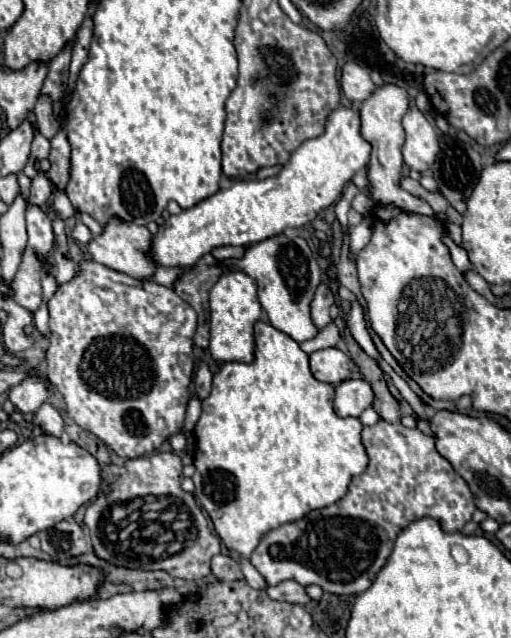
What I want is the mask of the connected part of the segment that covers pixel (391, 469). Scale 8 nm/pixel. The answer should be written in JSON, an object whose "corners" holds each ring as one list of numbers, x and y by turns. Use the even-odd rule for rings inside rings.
{"corners":[[380,419,376,425,364,427,362,443,370,457,370,465,362,475,352,479,346,497,330,507,312,511,300,521,286,523,270,531,262,537,260,545,250,555,250,563,260,571,268,585,278,585,286,579,294,579,300,585,316,583,324,591,336,595,360,595,372,585,376,573,386,565,398,533,406,529,412,521,432,517,446,533,456,533,472,519,476,505,470,487,436,451,436,443,432,437,420,433,418,429,408,429,402,423,392,425]]}

